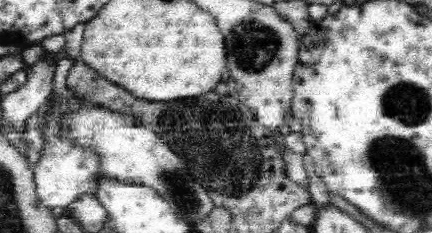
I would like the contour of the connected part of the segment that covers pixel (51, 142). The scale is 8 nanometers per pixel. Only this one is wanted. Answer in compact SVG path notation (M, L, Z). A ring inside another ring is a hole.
M50 109L46 114L45 129L45 146L41 152L41 161L34 170L34 186L36 191L36 200L38 206L47 209L55 207L66 208L73 203L80 195L87 193L91 186L93 175L97 173L98 167L94 155L84 154L82 151L73 149L67 143L59 141L55 136L54 129L50 129Z

